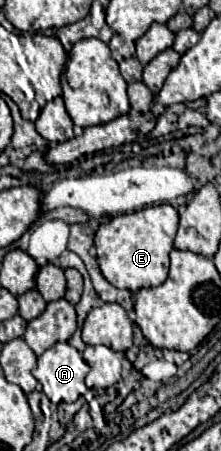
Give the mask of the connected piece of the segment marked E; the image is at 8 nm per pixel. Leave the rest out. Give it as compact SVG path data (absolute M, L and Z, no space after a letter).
M156 204L132 214L114 216L110 222L100 224L96 230L94 246L98 250L98 264L104 278L116 286L136 294L142 288L160 286L168 278L170 250L178 230L178 212L170 204Z

